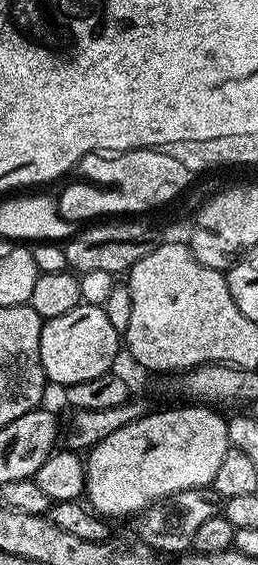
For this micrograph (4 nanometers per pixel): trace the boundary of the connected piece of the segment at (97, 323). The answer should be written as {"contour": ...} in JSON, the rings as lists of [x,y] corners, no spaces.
{"contour":[[[82,303],[71,313],[63,313],[63,317],[44,320],[41,325],[41,368],[50,384],[61,383],[62,388],[110,374],[117,350],[122,347],[119,332],[107,321],[104,307],[90,303]]]}

